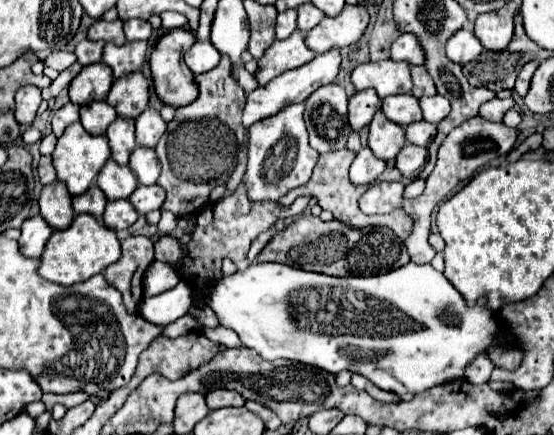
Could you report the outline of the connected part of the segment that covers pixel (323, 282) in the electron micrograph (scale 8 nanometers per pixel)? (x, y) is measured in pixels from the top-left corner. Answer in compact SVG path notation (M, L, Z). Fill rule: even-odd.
M257 263L233 275L221 273L201 301L213 309L221 327L233 329L243 347L255 349L265 361L291 359L335 375L349 369L397 395L415 395L459 379L467 361L477 353L489 345L505 345L505 335L495 321L495 313L483 307L483 301L467 307L445 275L431 265L407 263L391 273L373 277L329 277L279 263Z

